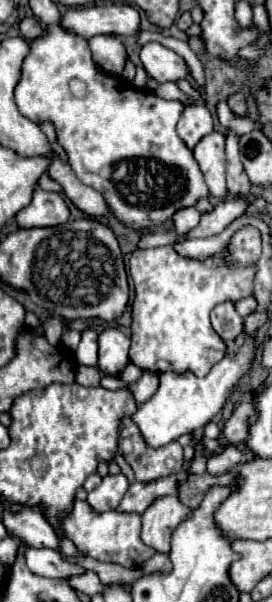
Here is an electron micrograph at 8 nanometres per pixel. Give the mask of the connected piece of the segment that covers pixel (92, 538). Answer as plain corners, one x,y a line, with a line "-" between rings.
75,501
73,505
73,511
71,515
65,515
63,517
63,527
65,527
65,533
67,537
77,545
77,549
97,561
113,561
113,563
119,563
123,567
139,567
145,559
153,557
155,555
155,549
153,547
147,547
139,533
141,533
141,515
139,513
123,513
123,511
105,511
105,513
95,513
93,509
89,509
89,503
87,501

